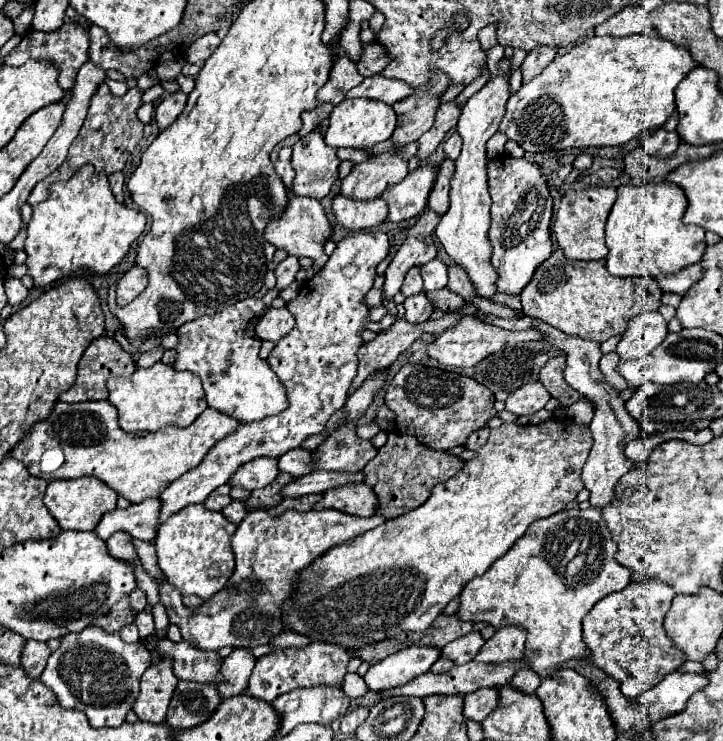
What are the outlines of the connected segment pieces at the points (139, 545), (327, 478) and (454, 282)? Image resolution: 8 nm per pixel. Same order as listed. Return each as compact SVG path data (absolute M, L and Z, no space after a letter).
M134 540L134 544L136 544L136 552L138 552L138 558L140 558L144 570L146 570L156 582L158 582L158 580L164 580L164 582L166 582L168 578L162 574L160 566L158 566L158 558L156 558L156 548L154 548L154 544L140 542L140 540Z
M310 472L294 478L292 482L282 486L282 498L300 498L304 494L320 494L328 488L336 488L348 482L362 482L364 474L356 472L356 476L348 476L346 472Z
M450 266L448 268L448 286L446 288L460 294L466 302L470 302L472 298L478 296L476 288L474 288L474 282L466 274L466 270L460 268L460 266Z

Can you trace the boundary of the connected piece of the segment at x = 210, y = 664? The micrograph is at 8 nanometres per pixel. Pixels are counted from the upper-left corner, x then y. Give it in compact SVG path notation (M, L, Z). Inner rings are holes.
M154 638L154 646L154 654L158 654L160 658L172 658L174 674L180 680L192 680L200 684L222 680L218 672L218 652L196 652L196 648L188 646L184 640L170 642L168 638Z

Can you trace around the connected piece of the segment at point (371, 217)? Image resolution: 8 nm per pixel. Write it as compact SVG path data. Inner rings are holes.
M336 196L332 200L332 210L336 222L350 232L360 232L380 226L388 218L388 206L382 198L352 202L352 200L344 200L344 196Z

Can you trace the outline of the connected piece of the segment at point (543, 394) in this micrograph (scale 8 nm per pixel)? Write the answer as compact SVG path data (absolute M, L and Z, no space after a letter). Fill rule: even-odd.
M528 382L518 390L510 392L506 400L506 410L516 416L528 416L542 410L548 400L550 400L550 394L540 382Z

